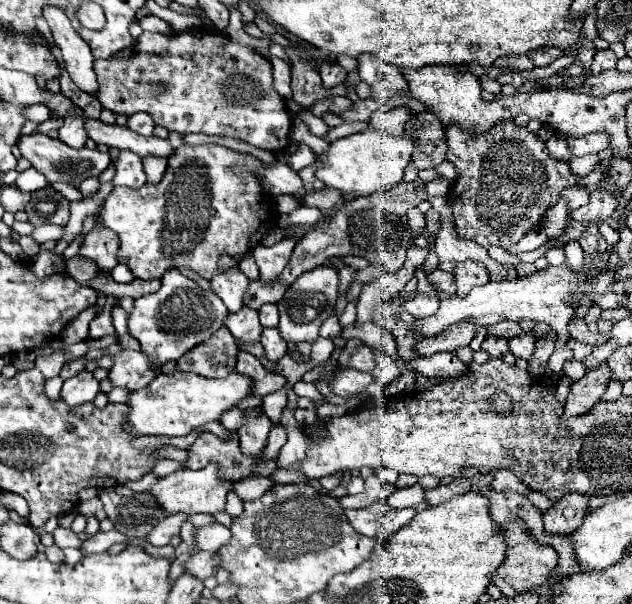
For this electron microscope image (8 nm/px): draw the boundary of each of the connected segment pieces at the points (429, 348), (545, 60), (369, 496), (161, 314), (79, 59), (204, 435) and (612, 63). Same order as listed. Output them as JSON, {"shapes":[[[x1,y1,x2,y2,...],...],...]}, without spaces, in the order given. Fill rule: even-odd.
{"shapes":[[[472,322,454,324,448,330,440,332,438,336,424,338,420,344,414,346,414,352,418,356,432,356,438,352,456,352,458,348,470,344,470,340,474,338,474,332,476,332,476,324]],[[546,46,546,48,534,50,534,52,528,54,528,58,534,62,534,66,548,66,548,64,552,64,558,56,562,56,562,50,560,50,560,48,554,48,554,46]],[[370,476,368,480,366,480,366,490,364,492,360,492,360,494,346,494,346,496,342,496,342,498,338,498,338,504,346,510,346,508,366,508,366,506,370,506,370,504,374,504,374,502,380,502,380,500,386,500,392,492,394,492,396,488,394,488,394,484,388,484,388,482,384,482,382,478,378,478,378,476]],[[172,268,164,272,162,288,158,292,134,300,134,308,128,314,128,334,140,342,154,372,160,372,164,362,176,362,196,344,206,342,224,324,226,316,226,306,212,290,202,290,196,282]],[[48,6,44,10,44,18,50,26,54,44,60,48,66,70,72,78,72,82,86,92,88,96,96,98,98,94,98,82,94,76,94,56,90,54,90,46,86,46,86,42,76,34,76,30,72,28,68,16,54,6]],[[204,430,200,432,198,440,188,448,188,458,186,462,182,462,182,466,186,470,202,470,206,464,216,464,218,466,218,476,220,480,226,480,226,482,234,482,234,480,242,480,242,478,248,478,248,476,270,476,274,474,280,466,278,466,278,460,272,458,272,460,264,460,264,450,256,456,246,456,240,452,240,444,238,444,238,432,232,430,230,432,230,438,228,440,222,440,220,436]],[[600,50,600,52,596,52,596,56,594,56,594,60,592,60,592,66,590,66,590,72,592,74,598,74,598,72,602,72,602,70,606,70,606,68,616,68,616,56,614,56,614,52,612,50]]]}

